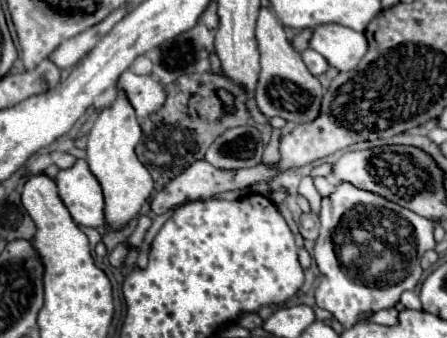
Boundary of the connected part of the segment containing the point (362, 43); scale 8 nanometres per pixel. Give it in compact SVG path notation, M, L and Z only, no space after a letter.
M336 23L318 25L310 39L310 47L324 55L338 71L352 71L368 51L364 33Z

